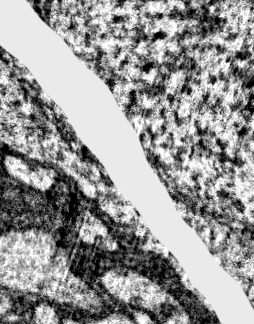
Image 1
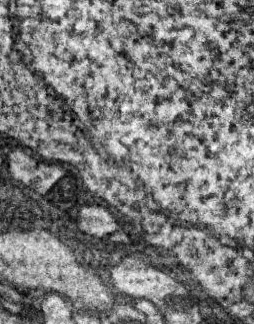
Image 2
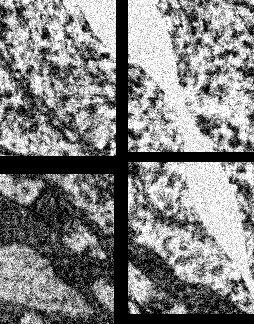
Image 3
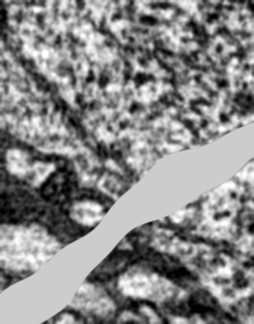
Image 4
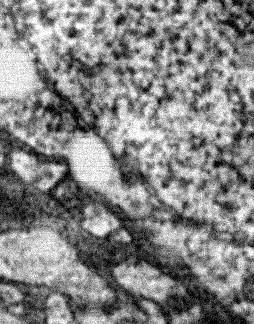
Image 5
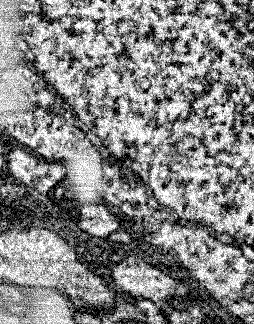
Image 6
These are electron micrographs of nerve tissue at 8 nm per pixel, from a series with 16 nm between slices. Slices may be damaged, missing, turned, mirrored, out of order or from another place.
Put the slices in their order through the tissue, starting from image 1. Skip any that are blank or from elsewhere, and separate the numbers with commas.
1, 3, 5, 6, 2, 4

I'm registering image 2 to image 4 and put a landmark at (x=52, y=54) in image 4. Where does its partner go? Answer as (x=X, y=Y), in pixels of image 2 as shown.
(x=65, y=71)

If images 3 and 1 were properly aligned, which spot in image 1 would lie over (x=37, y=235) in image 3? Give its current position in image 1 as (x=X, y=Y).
(x=52, y=224)

